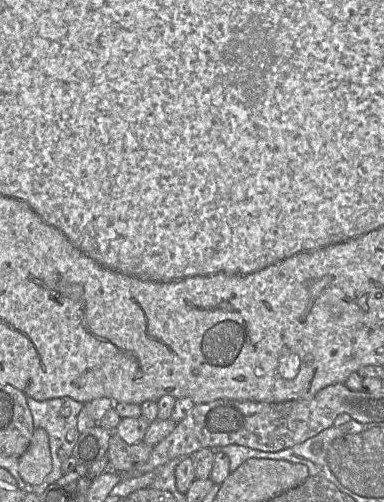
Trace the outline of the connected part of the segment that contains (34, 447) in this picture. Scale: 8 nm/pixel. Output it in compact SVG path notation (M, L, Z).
M35 428L28 448L18 459L21 478L30 485L43 482L52 470L52 459L47 432Z

